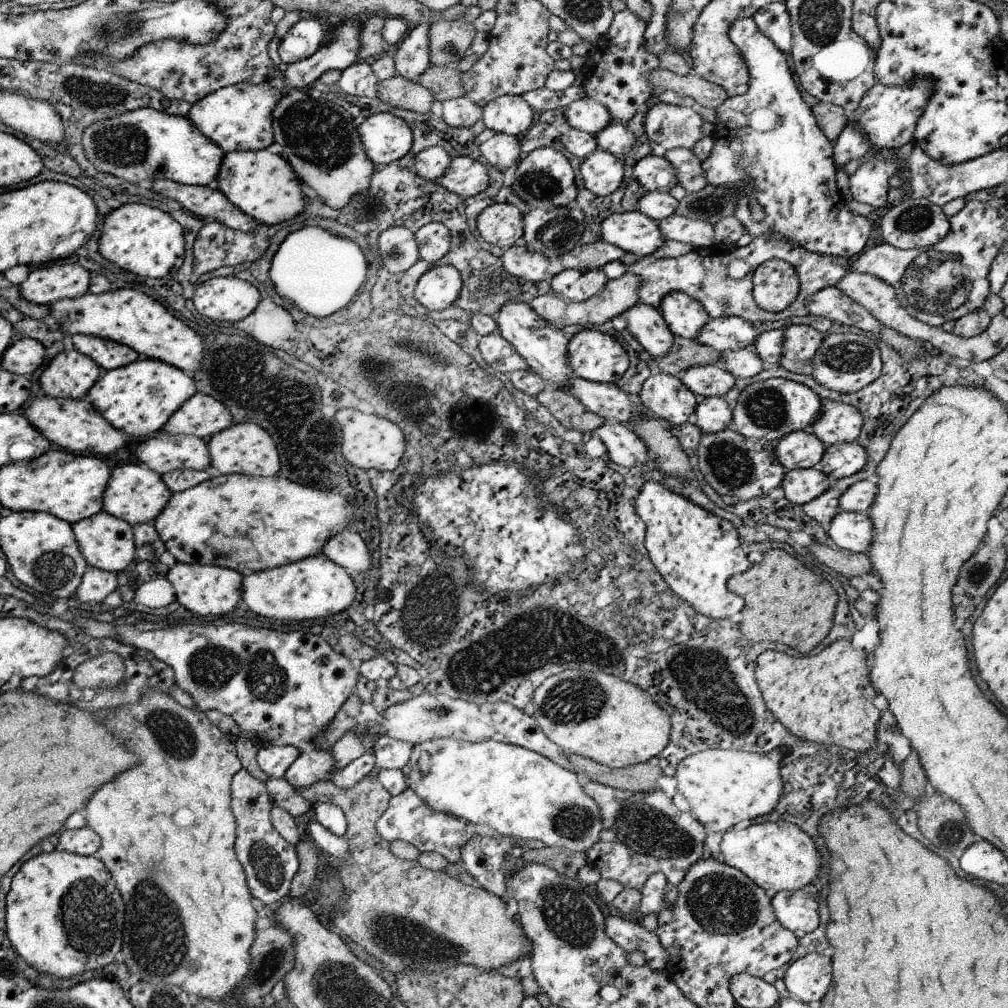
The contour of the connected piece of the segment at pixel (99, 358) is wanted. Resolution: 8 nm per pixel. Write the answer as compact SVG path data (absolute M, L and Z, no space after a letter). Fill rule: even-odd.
M74 334L71 336L74 348L98 362L104 372L135 363L141 356L128 345L102 339L98 336Z

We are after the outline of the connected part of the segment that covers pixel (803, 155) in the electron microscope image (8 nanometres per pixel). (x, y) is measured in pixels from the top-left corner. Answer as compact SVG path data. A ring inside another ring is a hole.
M752 17L734 20L728 30L728 38L740 50L748 66L749 86L746 94L732 96L715 109L718 122L713 133L714 150L702 162L706 180L714 188L736 188L736 192L744 192L744 196L736 200L733 216L744 224L747 233L753 238L780 234L805 250L827 256L850 259L861 254L868 248L868 240L873 234L871 222L850 211L845 204L836 182L834 146L820 131L812 108L802 98L790 72L786 54L780 52L780 48L776 48L776 44L760 32ZM750 200L756 200L763 208L766 214L764 220L753 221Z

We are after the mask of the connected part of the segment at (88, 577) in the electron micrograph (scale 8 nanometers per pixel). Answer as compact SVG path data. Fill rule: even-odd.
M89 566L76 588L75 596L81 603L102 604L113 592L117 592L114 573Z

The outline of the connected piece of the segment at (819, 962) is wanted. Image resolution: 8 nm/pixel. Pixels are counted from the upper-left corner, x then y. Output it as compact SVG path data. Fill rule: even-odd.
M818 953L808 954L792 961L783 978L790 996L806 1004L820 1002L832 986L832 960Z

